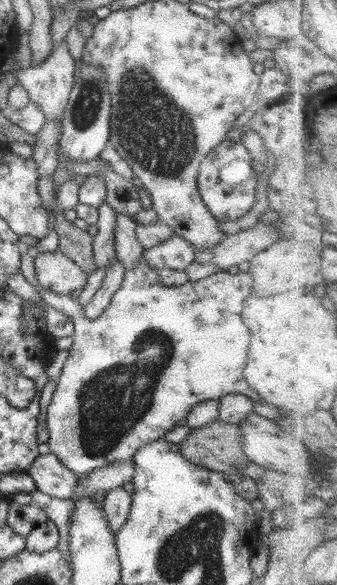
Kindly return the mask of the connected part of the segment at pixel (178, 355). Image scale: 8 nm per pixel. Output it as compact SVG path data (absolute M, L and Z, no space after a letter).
M24 248L21 254L20 272L41 295L41 300L68 316L73 323L74 343L57 378L58 386L47 409L46 426L48 445L66 468L80 478L86 478L92 470L116 461L132 459L142 446L164 439L179 420L190 413L200 402L218 401L226 394L244 394L253 402L257 395L245 382L244 369L248 362L248 345L251 333L242 322L242 309L249 296L252 274L247 271L230 274L218 272L181 286L165 286L160 283L157 269L147 266L141 259L135 270L126 271L120 289L113 295L112 303L99 318L91 321L84 316L84 308L78 298L59 296L45 290L37 280L34 257Z

